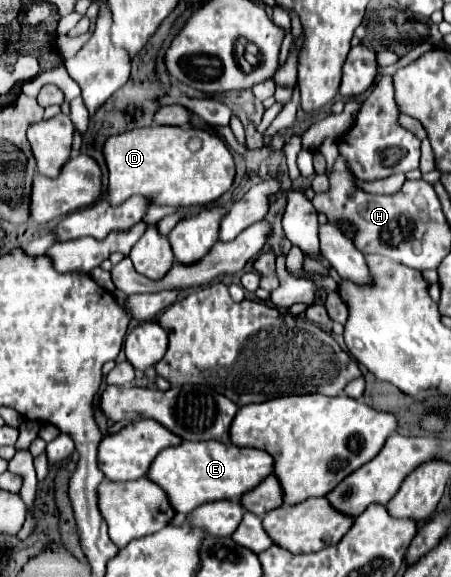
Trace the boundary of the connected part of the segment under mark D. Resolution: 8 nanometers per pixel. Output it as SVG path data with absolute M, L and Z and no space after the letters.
M151 125L109 139L103 147L109 169L109 203L123 203L133 195L149 195L155 205L209 205L225 195L235 181L233 151L213 131Z

